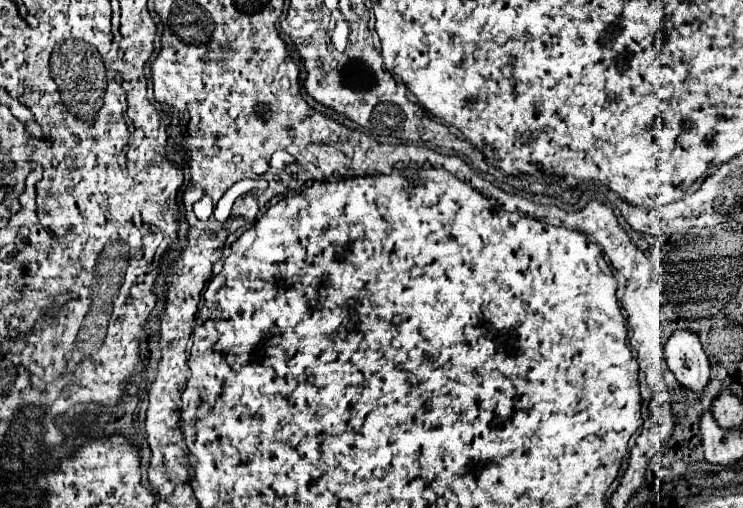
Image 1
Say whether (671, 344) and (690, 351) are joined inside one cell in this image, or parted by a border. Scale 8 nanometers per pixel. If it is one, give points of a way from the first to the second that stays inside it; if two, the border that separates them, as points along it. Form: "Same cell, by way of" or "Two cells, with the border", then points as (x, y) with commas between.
Same cell, by way of (680, 344)

